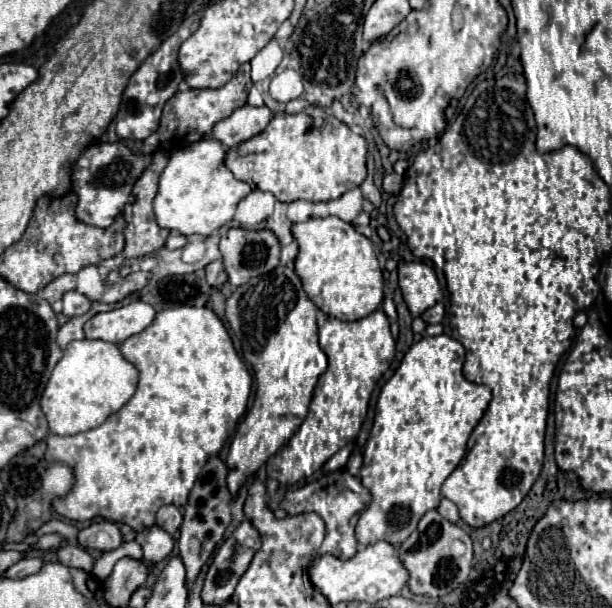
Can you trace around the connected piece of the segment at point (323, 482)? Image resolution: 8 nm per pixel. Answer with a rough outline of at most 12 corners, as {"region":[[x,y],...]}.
{"region":[[347,470],[289,492],[287,514],[325,522],[317,556],[357,552],[357,514],[369,490]]}

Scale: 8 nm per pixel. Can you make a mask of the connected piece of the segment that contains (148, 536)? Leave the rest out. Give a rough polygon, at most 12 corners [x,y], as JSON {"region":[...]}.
{"region":[[161,526],[137,532],[147,562],[165,560],[173,538]]}

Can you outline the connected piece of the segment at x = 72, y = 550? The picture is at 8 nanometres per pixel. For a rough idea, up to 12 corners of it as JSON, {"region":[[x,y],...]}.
{"region":[[65,546],[57,552],[59,562],[69,568],[91,572],[91,554],[79,546]]}

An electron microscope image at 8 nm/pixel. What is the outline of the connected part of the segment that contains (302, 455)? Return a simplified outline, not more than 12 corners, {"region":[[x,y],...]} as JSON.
{"region":[[383,310],[327,318],[329,368],[267,462],[281,486],[357,438],[395,340]]}

